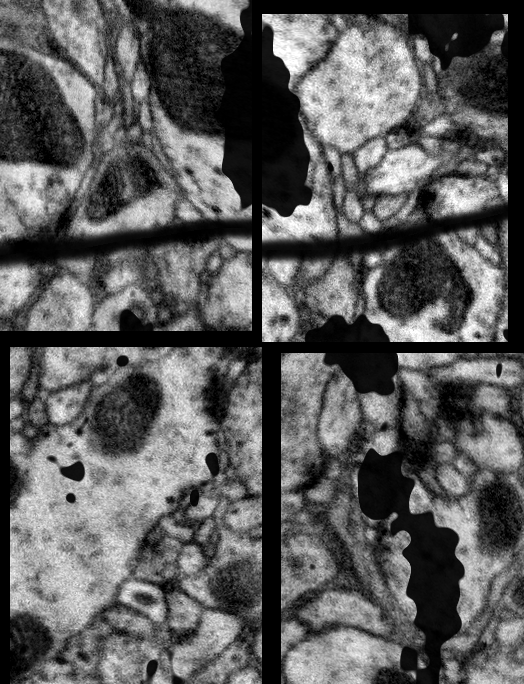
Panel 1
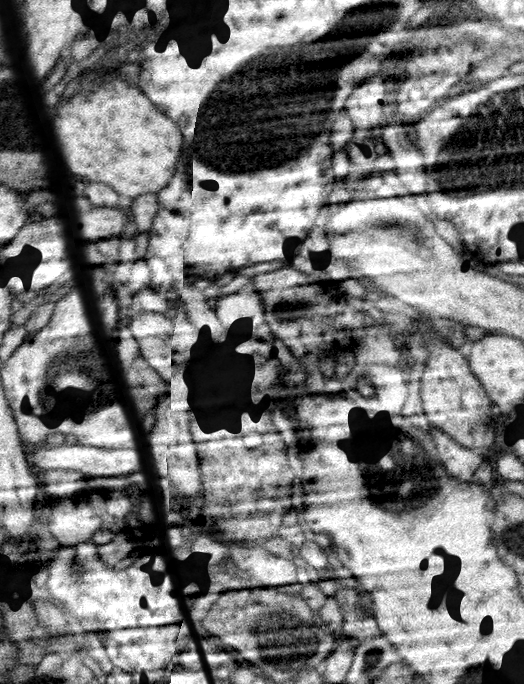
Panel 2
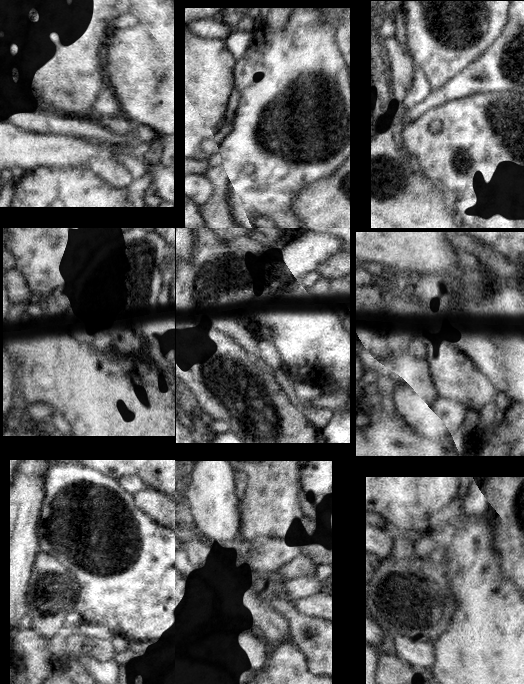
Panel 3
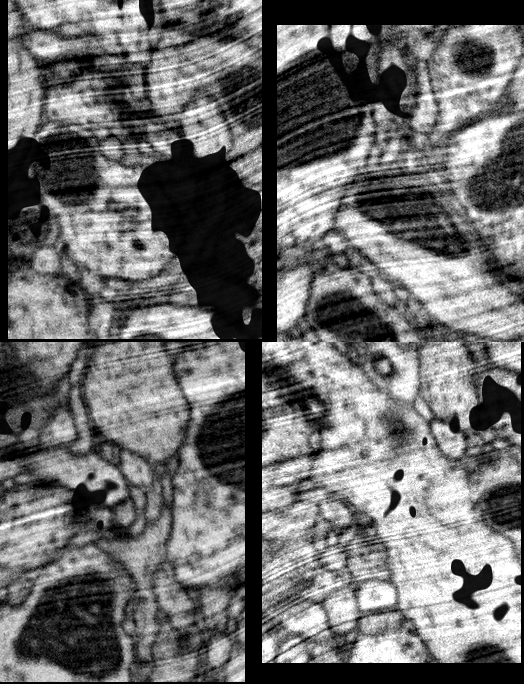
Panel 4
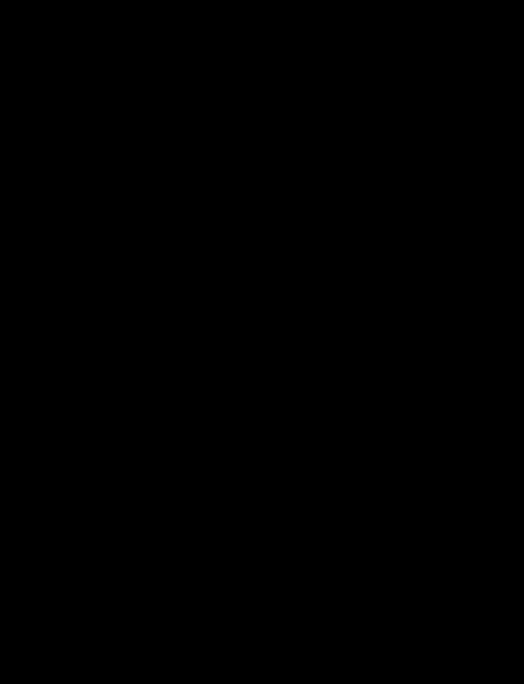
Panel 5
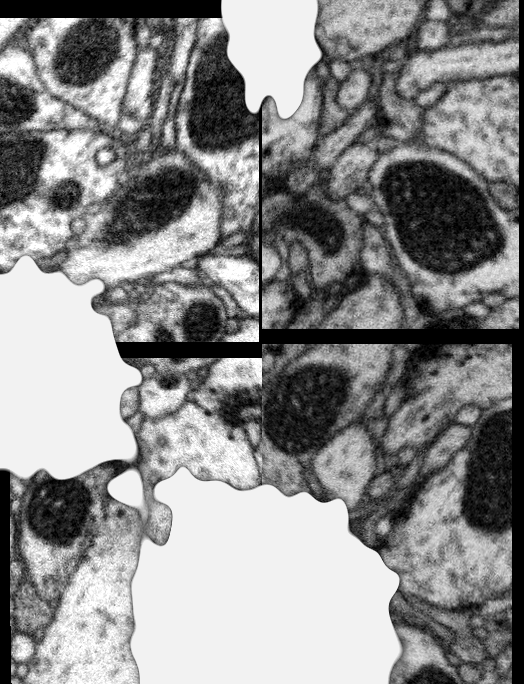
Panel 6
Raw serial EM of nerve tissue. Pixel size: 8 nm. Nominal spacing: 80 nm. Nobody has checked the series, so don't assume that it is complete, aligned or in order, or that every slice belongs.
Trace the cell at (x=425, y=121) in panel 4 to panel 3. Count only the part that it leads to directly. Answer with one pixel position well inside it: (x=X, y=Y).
(x=401, y=63)

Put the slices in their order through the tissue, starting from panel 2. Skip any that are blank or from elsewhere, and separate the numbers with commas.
2, 1, 4, 6, 3

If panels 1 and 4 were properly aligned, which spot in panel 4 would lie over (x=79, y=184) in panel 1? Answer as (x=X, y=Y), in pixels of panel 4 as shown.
(x=477, y=224)

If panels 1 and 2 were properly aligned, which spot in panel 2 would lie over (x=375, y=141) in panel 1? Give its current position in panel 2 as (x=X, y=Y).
(x=99, y=187)

